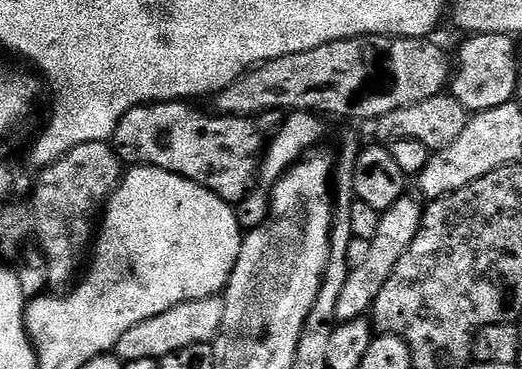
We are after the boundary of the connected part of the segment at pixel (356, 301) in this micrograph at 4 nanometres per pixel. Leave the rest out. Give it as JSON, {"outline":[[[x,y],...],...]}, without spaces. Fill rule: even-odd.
{"outline":[[[404,196],[392,204],[392,208],[382,211],[380,228],[371,242],[369,255],[364,264],[351,269],[348,280],[344,280],[344,288],[340,288],[340,301],[336,303],[336,316],[338,322],[347,322],[356,318],[363,318],[369,315],[374,309],[376,296],[380,296],[380,288],[392,276],[396,264],[400,264],[400,256],[416,240],[416,232],[420,232],[422,223],[423,203],[417,197]]]}

